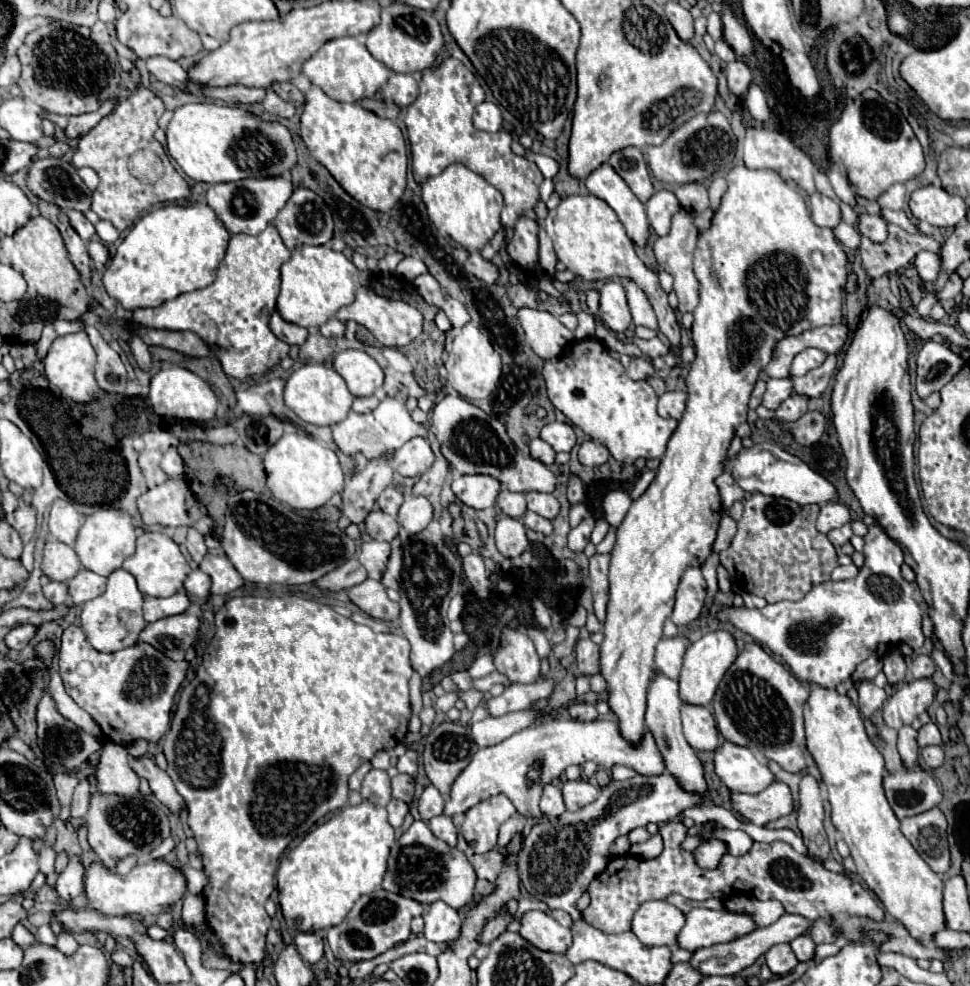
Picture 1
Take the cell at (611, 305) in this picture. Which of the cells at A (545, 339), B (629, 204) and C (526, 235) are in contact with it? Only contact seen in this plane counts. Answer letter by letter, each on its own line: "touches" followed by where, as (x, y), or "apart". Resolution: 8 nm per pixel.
A: apart
B: apart
C: apart

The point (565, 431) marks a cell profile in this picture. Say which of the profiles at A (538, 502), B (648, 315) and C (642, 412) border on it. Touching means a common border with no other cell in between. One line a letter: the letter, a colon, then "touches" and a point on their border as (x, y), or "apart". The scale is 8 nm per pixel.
A: apart
B: apart
C: touches (570, 423)

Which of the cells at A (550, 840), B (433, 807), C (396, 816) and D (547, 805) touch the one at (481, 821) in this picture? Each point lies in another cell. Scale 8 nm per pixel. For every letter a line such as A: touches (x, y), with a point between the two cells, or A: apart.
A: apart
B: apart
C: apart
D: apart

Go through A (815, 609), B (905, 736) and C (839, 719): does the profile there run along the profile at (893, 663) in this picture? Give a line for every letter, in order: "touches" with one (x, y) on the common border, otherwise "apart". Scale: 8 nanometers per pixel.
A: touches (889, 651)
B: apart
C: apart

